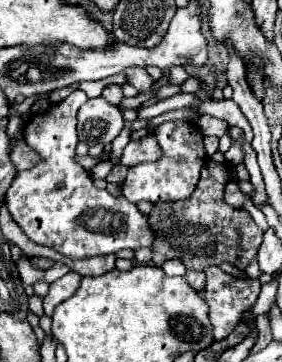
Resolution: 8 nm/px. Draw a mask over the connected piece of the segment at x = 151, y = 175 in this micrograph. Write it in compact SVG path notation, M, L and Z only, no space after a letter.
M175 120L175 122L165 122L165 124L157 126L155 136L157 136L159 146L163 150L163 156L157 162L143 162L139 166L129 168L127 178L121 186L121 194L129 202L141 202L141 200L177 202L177 200L185 200L193 194L193 190L199 182L199 172L203 168L203 160L207 160L207 154L203 150L203 136L201 136L199 128L191 122Z

